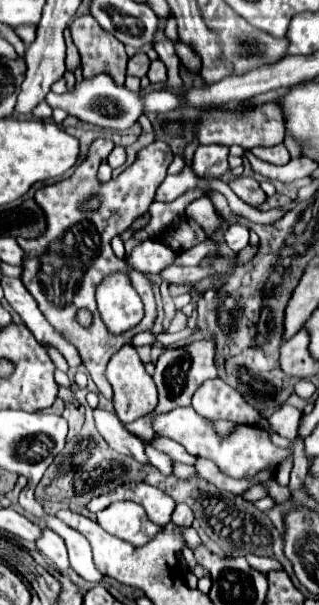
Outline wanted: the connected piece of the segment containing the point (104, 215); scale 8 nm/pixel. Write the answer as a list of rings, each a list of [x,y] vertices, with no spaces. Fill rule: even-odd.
[[[105,139],[93,141],[87,156],[71,177],[37,189],[35,201],[47,213],[47,233],[37,239],[17,239],[19,247],[23,249],[23,265],[21,265],[23,285],[33,295],[39,309],[43,311],[47,321],[55,327],[55,331],[61,337],[67,337],[71,345],[75,345],[75,349],[79,351],[83,359],[87,373],[95,381],[99,393],[103,393],[107,399],[111,399],[113,395],[111,383],[105,377],[107,361],[111,359],[113,353],[117,353],[119,347],[129,343],[131,335],[139,331],[149,331],[157,317],[151,281],[147,281],[141,273],[127,269],[127,265],[113,255],[111,239],[123,233],[125,229],[129,229],[135,217],[147,213],[155,195],[155,189],[165,179],[167,167],[173,159],[171,147],[165,141],[153,141],[151,145],[143,147],[137,153],[133,165],[129,165],[117,179],[111,179],[101,185],[96,175],[97,167],[99,167],[97,164],[107,158],[111,149],[113,149],[111,141],[105,141]],[[87,199],[97,199],[99,207],[95,211],[81,209],[81,205]],[[117,271],[127,273],[133,289],[139,293],[143,301],[145,312],[141,323],[135,325],[135,329],[121,333],[121,335],[107,333],[107,327],[103,325],[103,319],[99,317],[99,311],[95,305],[95,285],[99,285],[99,281],[103,281],[107,273],[117,273]],[[81,307],[87,307],[93,313],[93,327],[89,329],[81,327],[75,321],[75,313]]]

